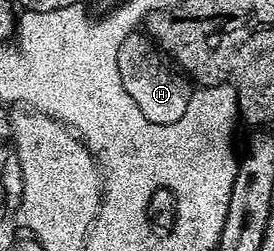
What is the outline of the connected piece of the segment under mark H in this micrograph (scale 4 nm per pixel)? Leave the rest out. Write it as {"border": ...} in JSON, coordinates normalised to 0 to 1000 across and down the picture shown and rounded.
{"border":[[[511,124],[478,131],[445,171],[431,203],[431,299],[474,394],[504,410],[504,442],[573,490],[646,482],[679,442],[708,367],[690,311],[620,255],[617,231],[569,191],[551,147]]]}

